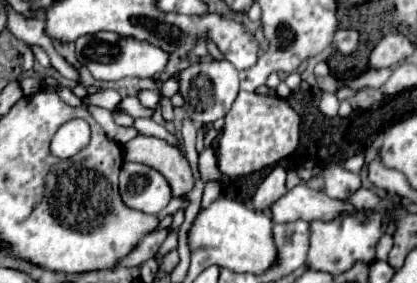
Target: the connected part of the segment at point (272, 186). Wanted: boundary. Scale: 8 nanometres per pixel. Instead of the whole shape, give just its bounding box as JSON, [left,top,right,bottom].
[251,164,287,210]

